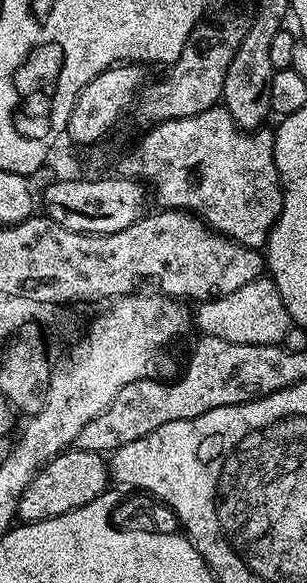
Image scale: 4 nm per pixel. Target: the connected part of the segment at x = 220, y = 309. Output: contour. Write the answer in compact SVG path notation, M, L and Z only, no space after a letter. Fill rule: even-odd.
M262 278L239 286L226 296L215 296L196 305L197 324L206 336L244 344L281 344L291 327L291 317L272 279Z

